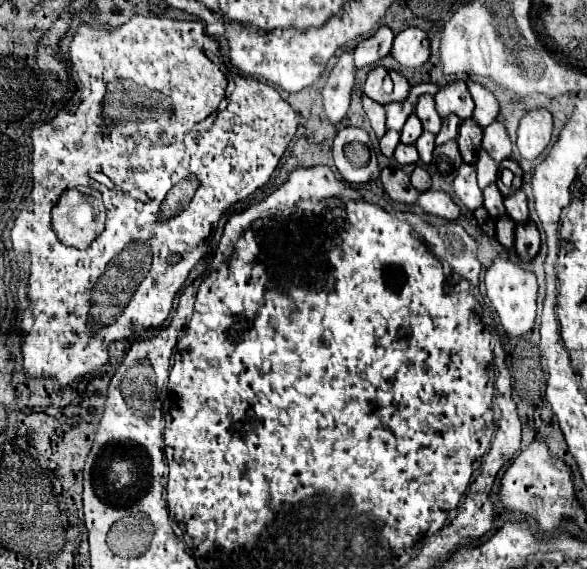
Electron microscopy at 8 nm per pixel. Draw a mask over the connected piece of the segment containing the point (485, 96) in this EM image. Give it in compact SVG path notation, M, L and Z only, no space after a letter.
M467 80L467 88L473 96L473 102L475 102L475 120L485 128L487 124L491 124L491 120L497 118L497 112L499 112L499 104L495 100L495 96L479 82L475 80Z

